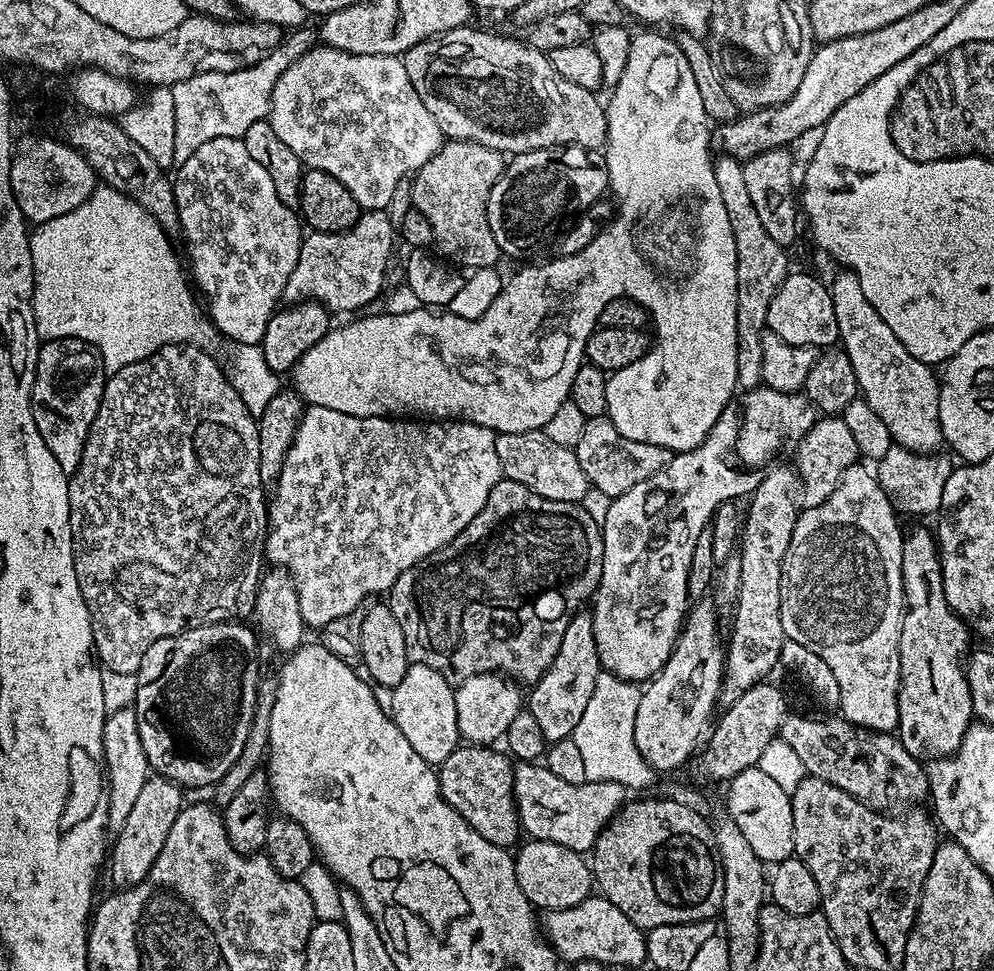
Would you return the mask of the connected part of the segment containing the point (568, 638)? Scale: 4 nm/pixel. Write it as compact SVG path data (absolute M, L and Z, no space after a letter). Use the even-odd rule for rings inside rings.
M581 610L570 618L570 626L566 626L566 634L562 634L562 646L558 646L558 654L554 654L554 662L542 674L536 684L531 685L526 696L526 711L538 718L538 726L542 726L545 741L567 740L572 735L574 726L582 719L582 713L590 702L590 693L594 691L594 682L598 682L601 671L598 646L594 642L594 622L592 613Z

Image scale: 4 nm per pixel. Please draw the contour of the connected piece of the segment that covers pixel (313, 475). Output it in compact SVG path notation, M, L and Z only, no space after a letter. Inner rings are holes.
M308 406L300 419L298 430L294 434L294 442L290 442L290 450L282 462L282 470L274 482L270 499L267 501L267 531L262 541L263 555L273 561L273 565L287 570L298 590L298 606L302 618L309 629L319 630L326 622L334 622L334 618L342 618L346 614L357 611L369 598L387 593L394 586L400 572L410 570L420 560L442 546L446 546L486 506L486 498L490 498L490 490L502 479L498 452L496 450L497 433L486 426L471 424L465 420L438 420L435 422L417 422L412 418L389 418L386 416L355 416L342 414L342 410L326 410L326 406Z

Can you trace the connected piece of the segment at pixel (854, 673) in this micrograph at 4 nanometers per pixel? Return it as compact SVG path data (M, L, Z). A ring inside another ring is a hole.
M860 462L850 465L826 502L805 507L799 513L781 566L781 624L787 639L812 650L834 672L843 719L872 732L895 733L900 723L898 642L905 610L902 582L905 533L900 532L896 521L898 512L893 497L863 466Z

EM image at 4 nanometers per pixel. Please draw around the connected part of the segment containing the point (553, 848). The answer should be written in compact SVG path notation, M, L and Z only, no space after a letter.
M529 839L527 843L519 845L520 853L515 853L514 861L518 886L522 886L522 894L533 906L540 910L569 908L593 895L592 869L581 853L545 840Z

